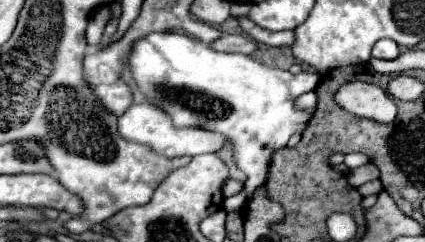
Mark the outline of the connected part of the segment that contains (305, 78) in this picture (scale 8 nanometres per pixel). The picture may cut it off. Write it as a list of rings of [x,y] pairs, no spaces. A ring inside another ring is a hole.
[[[168,31],[168,33],[150,33],[146,37],[140,37],[132,43],[132,49],[128,53],[128,67],[132,73],[132,79],[136,81],[138,91],[148,99],[148,103],[158,105],[172,117],[172,123],[176,127],[200,127],[208,131],[222,133],[228,137],[228,143],[234,147],[234,161],[240,171],[248,175],[248,181],[244,183],[244,189],[236,193],[234,197],[228,197],[224,201],[224,211],[232,211],[238,207],[244,207],[254,191],[264,183],[266,177],[266,165],[270,161],[270,155],[284,147],[292,133],[302,133],[310,121],[312,115],[308,113],[292,113],[292,101],[312,91],[320,83],[318,73],[302,71],[298,75],[292,75],[290,71],[280,71],[266,67],[264,63],[248,57],[248,55],[236,55],[236,53],[220,53],[210,49],[210,45],[192,39],[184,33]]]

